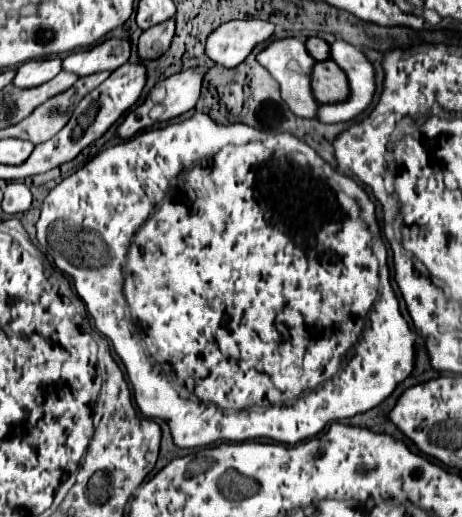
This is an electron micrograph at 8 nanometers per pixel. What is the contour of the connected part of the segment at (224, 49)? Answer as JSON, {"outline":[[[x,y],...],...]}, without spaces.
{"outline":[[[230,20],[220,24],[206,38],[206,54],[214,64],[234,68],[238,66],[250,50],[270,38],[274,24],[266,20]]]}

